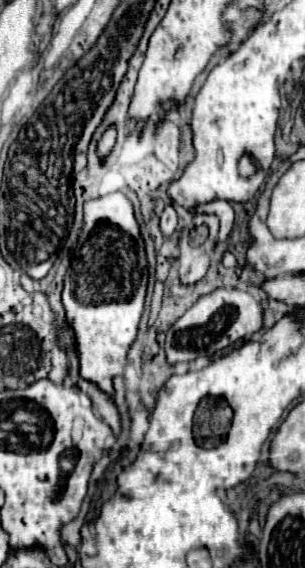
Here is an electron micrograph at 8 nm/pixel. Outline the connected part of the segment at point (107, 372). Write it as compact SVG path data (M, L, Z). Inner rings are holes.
M111 193L91 199L83 209L85 225L65 275L63 305L67 319L75 329L81 377L113 395L117 407L125 407L123 369L127 365L127 353L137 339L149 283L145 241L141 239L141 227L127 195Z

